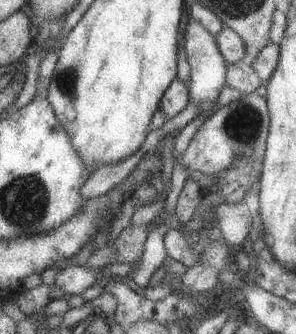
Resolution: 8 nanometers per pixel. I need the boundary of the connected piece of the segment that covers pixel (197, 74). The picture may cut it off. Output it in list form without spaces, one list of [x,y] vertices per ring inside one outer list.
[[[189,19],[183,38],[187,60],[191,67],[191,84],[187,87],[189,96],[198,104],[199,109],[211,110],[220,95],[221,89],[226,85],[225,59],[218,49],[215,36],[197,19]]]

